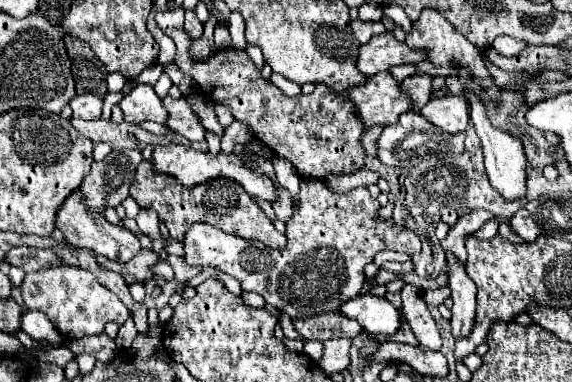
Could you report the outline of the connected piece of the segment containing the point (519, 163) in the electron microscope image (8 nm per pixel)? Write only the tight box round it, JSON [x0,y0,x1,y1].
[466,92,526,202]

